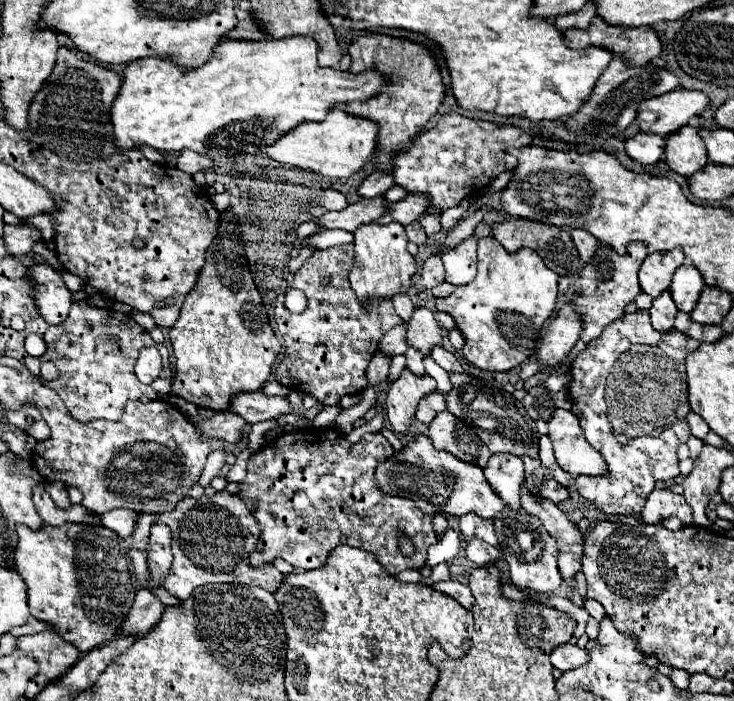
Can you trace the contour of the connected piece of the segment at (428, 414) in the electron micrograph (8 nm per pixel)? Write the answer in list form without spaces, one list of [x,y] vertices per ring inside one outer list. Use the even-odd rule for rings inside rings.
[[[431,392],[425,398],[421,398],[417,412],[415,412],[415,418],[423,424],[429,424],[433,420],[433,416],[441,410],[445,410],[445,396],[441,392]]]

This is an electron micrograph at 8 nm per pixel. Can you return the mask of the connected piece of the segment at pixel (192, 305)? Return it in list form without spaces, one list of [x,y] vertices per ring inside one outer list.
[[[231,208],[223,210],[215,240],[207,248],[207,258],[205,258],[207,270],[205,266],[201,268],[195,288],[185,296],[179,320],[169,330],[169,338],[175,354],[175,376],[173,376],[171,392],[177,394],[179,398],[185,398],[187,402],[193,402],[197,406],[205,406],[211,410],[227,410],[231,396],[237,392],[261,390],[263,382],[271,374],[271,366],[275,364],[281,352],[281,342],[275,338],[269,326],[267,310],[263,308],[261,294],[257,292],[257,286],[253,282],[249,262],[245,256],[245,242],[241,234],[243,234],[243,224],[239,216]]]

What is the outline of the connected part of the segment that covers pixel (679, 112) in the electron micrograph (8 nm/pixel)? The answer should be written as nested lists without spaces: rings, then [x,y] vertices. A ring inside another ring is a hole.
[[[679,88],[675,92],[667,92],[643,102],[639,106],[637,120],[627,126],[627,130],[623,130],[623,136],[627,138],[639,132],[667,136],[697,118],[703,110],[709,108],[709,104],[711,98],[699,90]]]

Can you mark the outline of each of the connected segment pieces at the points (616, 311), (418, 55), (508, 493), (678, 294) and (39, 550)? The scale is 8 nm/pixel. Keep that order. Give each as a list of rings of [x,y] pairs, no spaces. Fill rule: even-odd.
[[[633,242],[627,246],[627,254],[619,256],[611,246],[599,246],[595,250],[595,256],[587,262],[587,266],[579,272],[577,284],[573,286],[571,300],[577,304],[581,320],[583,320],[583,330],[581,330],[581,340],[591,342],[593,338],[599,338],[605,326],[615,322],[617,318],[623,316],[623,310],[629,302],[635,300],[635,296],[641,292],[637,272],[643,260],[647,258],[649,250],[641,242]]]
[[[367,32],[359,38],[355,38],[349,46],[349,54],[353,58],[351,72],[359,74],[367,68],[375,68],[381,74],[387,76],[389,86],[381,90],[381,94],[365,100],[365,102],[353,102],[345,104],[343,110],[375,120],[379,124],[379,148],[377,148],[377,166],[379,170],[393,170],[393,154],[399,150],[407,150],[411,140],[417,136],[417,132],[429,122],[429,118],[437,112],[439,104],[445,96],[445,84],[441,78],[441,70],[437,66],[437,58],[425,44],[411,42],[405,38],[393,38],[379,32]]]
[[[491,454],[489,464],[485,466],[485,478],[491,488],[507,502],[513,510],[521,508],[519,504],[519,486],[525,480],[523,460],[515,454]]]
[[[683,264],[673,274],[669,292],[681,312],[691,312],[697,304],[697,298],[699,298],[703,286],[705,286],[705,282],[703,282],[703,276],[699,274],[699,270],[695,270],[695,266],[691,266],[691,264]]]
[[[45,524],[39,530],[17,526],[17,536],[15,566],[27,584],[31,614],[53,624],[59,636],[81,652],[111,640],[137,592],[137,578],[125,540],[103,526],[83,524]]]

